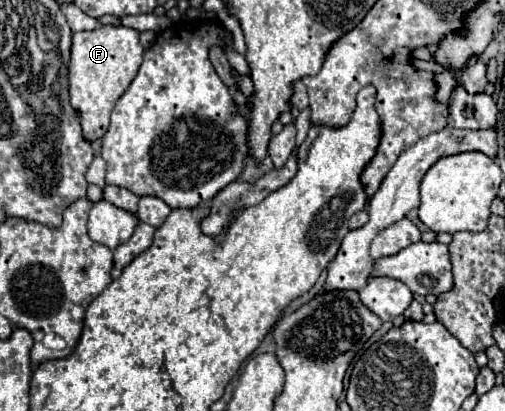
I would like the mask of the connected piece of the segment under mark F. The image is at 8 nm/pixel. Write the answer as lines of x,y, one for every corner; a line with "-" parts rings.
101,26
93,32
73,34
69,60
69,94
71,106
81,114
81,128
87,142
93,142
109,128
109,114
115,102
129,88
143,62
145,48
139,42
139,32
125,26

